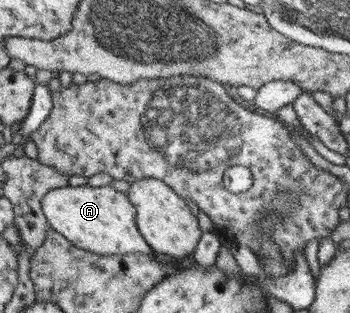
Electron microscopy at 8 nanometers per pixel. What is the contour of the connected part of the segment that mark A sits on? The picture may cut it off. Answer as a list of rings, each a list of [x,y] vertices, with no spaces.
[[[89,185],[53,188],[42,196],[41,211],[49,229],[60,234],[74,247],[98,256],[124,256],[126,254],[152,255],[153,251],[140,237],[135,224],[135,208],[124,193],[110,185]]]

